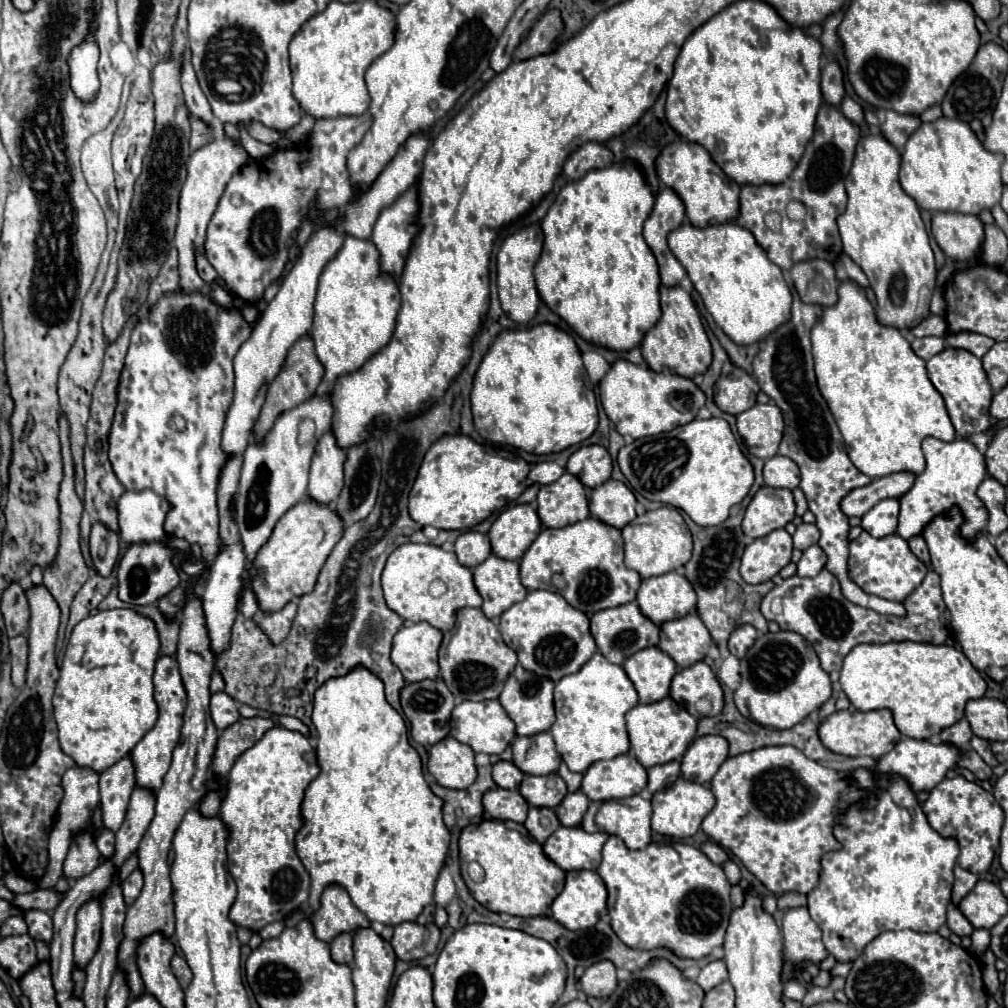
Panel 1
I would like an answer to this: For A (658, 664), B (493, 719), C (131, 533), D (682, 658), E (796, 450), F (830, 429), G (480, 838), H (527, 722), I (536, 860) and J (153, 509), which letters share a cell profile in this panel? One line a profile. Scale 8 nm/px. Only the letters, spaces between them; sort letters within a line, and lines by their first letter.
A
B
C J
D
E F
G I
H

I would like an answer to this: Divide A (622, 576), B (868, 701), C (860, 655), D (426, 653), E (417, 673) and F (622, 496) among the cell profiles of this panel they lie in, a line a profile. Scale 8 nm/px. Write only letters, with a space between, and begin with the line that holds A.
A
B C
D E
F

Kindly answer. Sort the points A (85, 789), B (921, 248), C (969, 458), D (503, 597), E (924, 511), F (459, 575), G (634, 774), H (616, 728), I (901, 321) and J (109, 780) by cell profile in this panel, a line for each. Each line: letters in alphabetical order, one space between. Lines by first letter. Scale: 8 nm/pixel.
A
B I
C E
D
F
G
H
J

